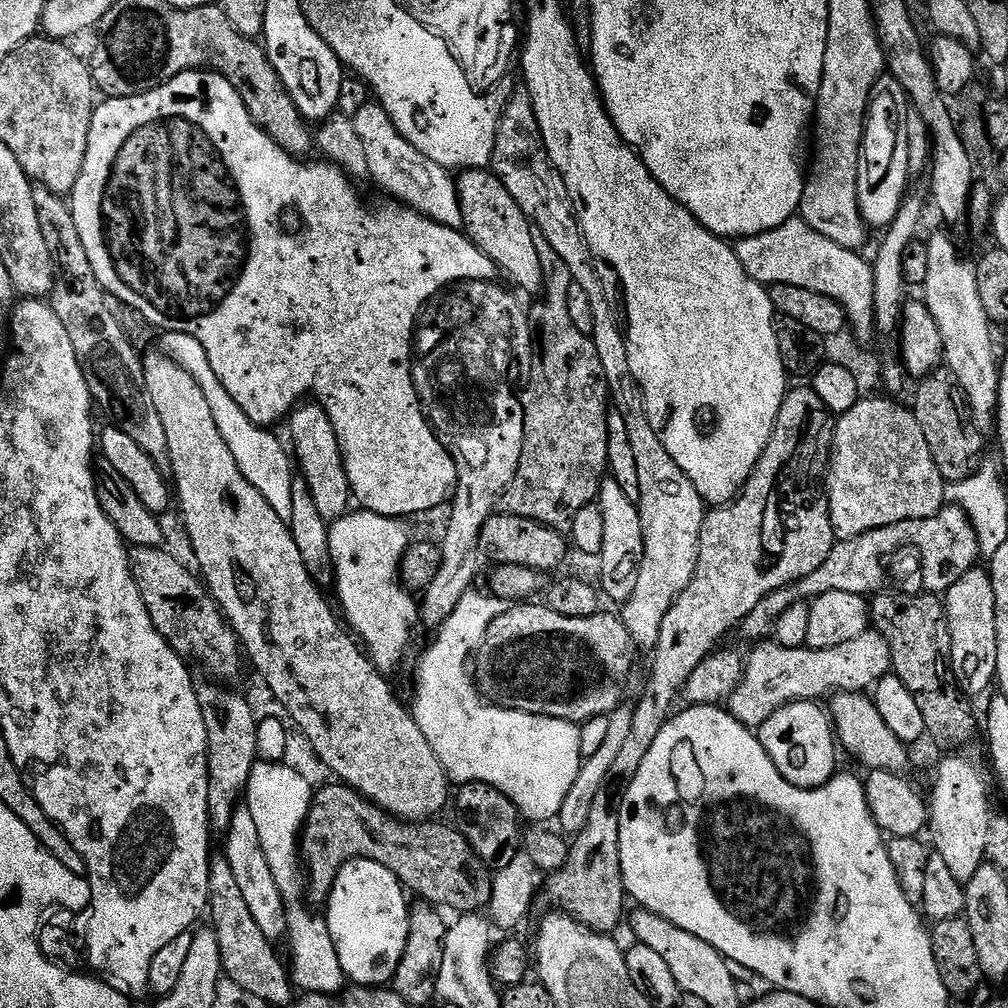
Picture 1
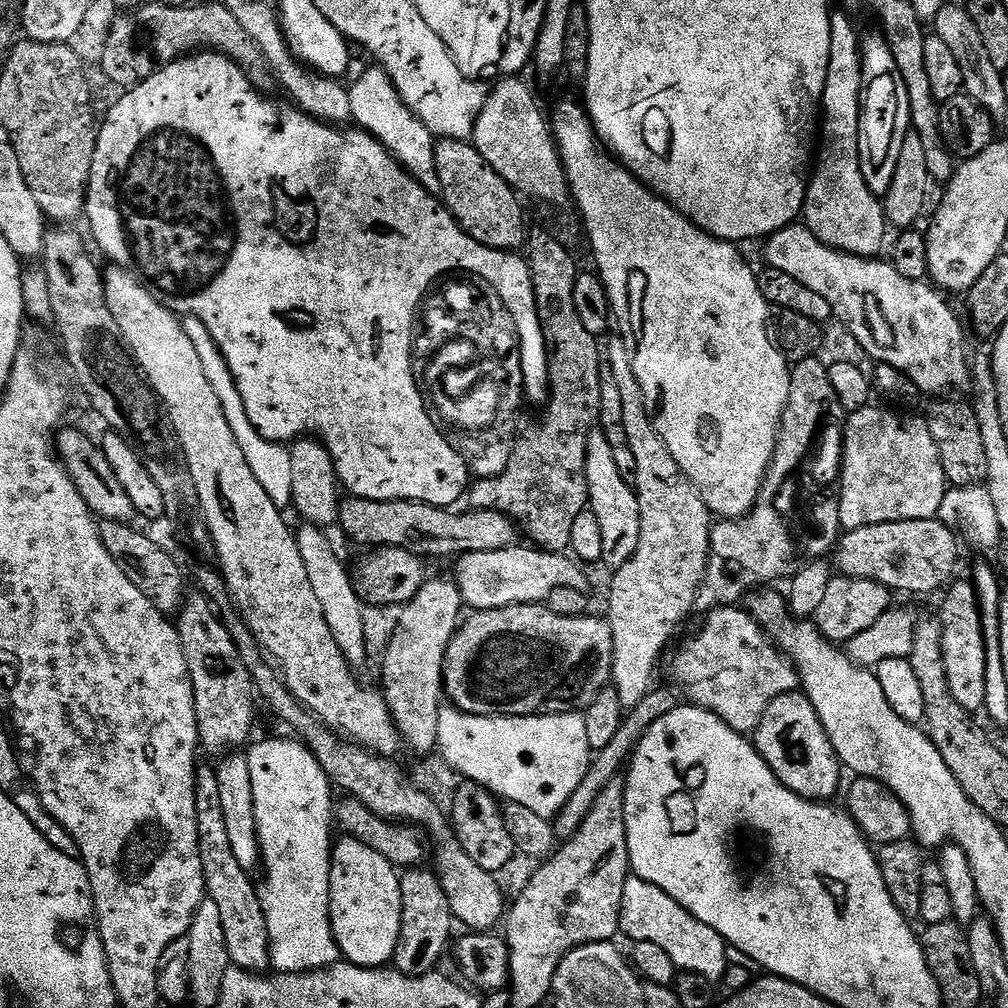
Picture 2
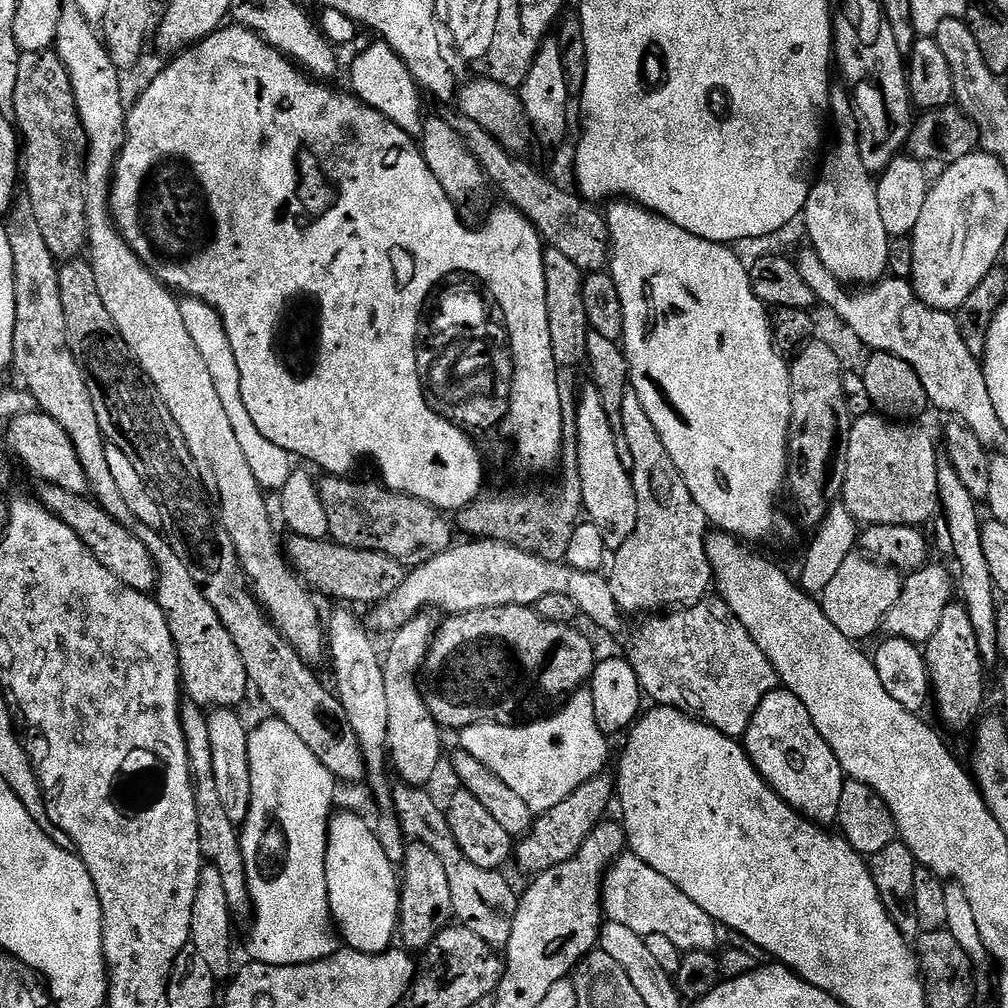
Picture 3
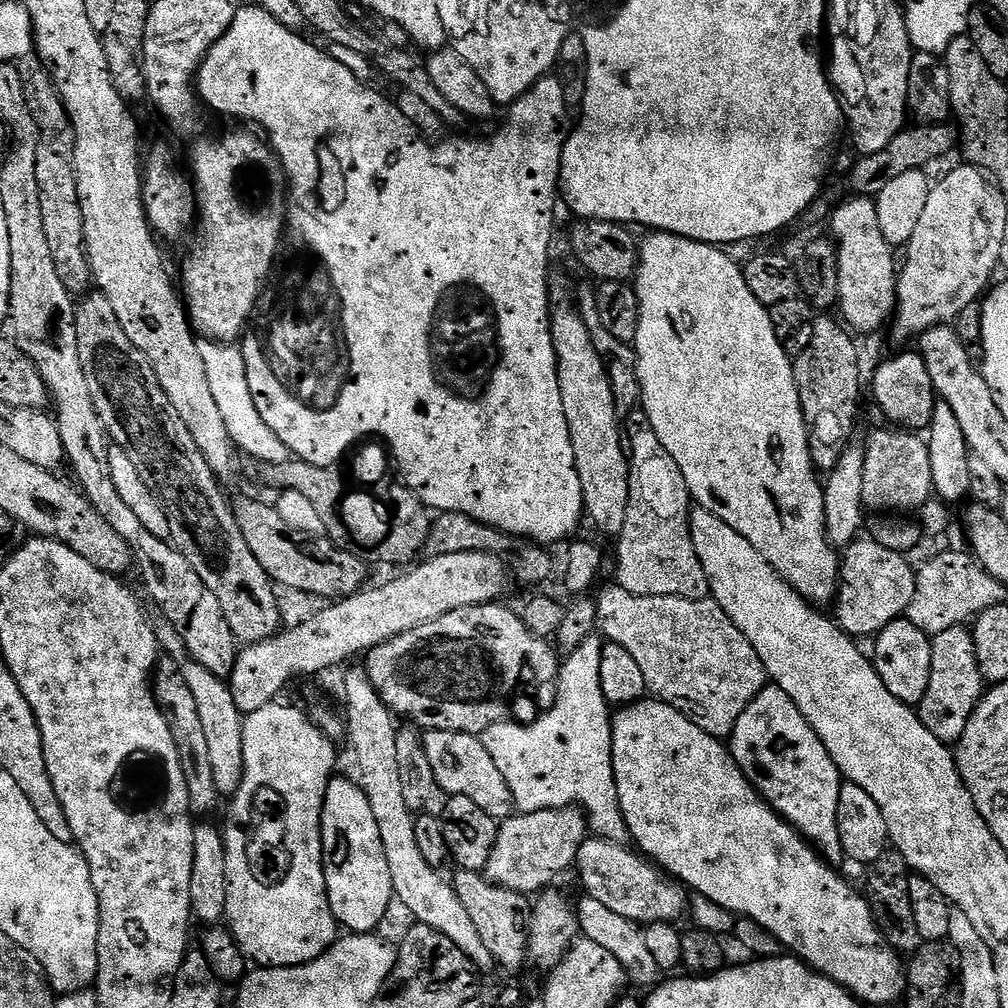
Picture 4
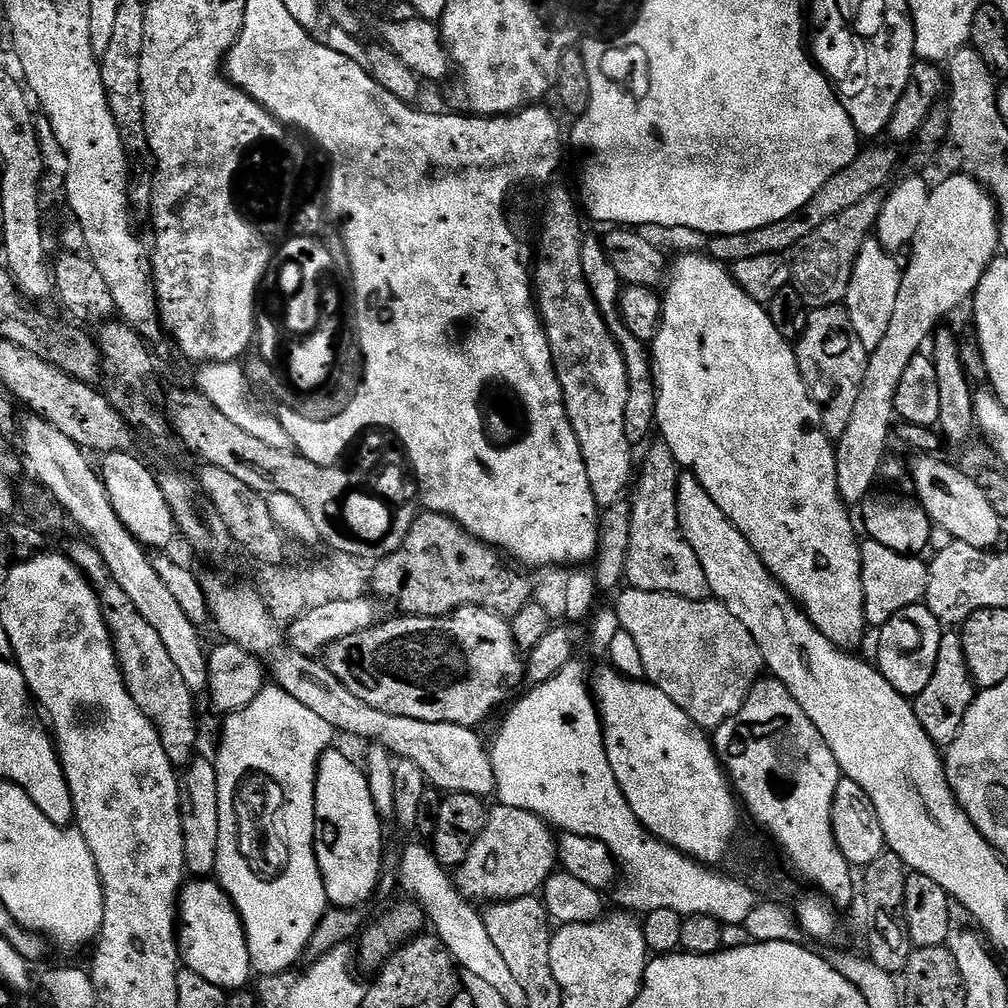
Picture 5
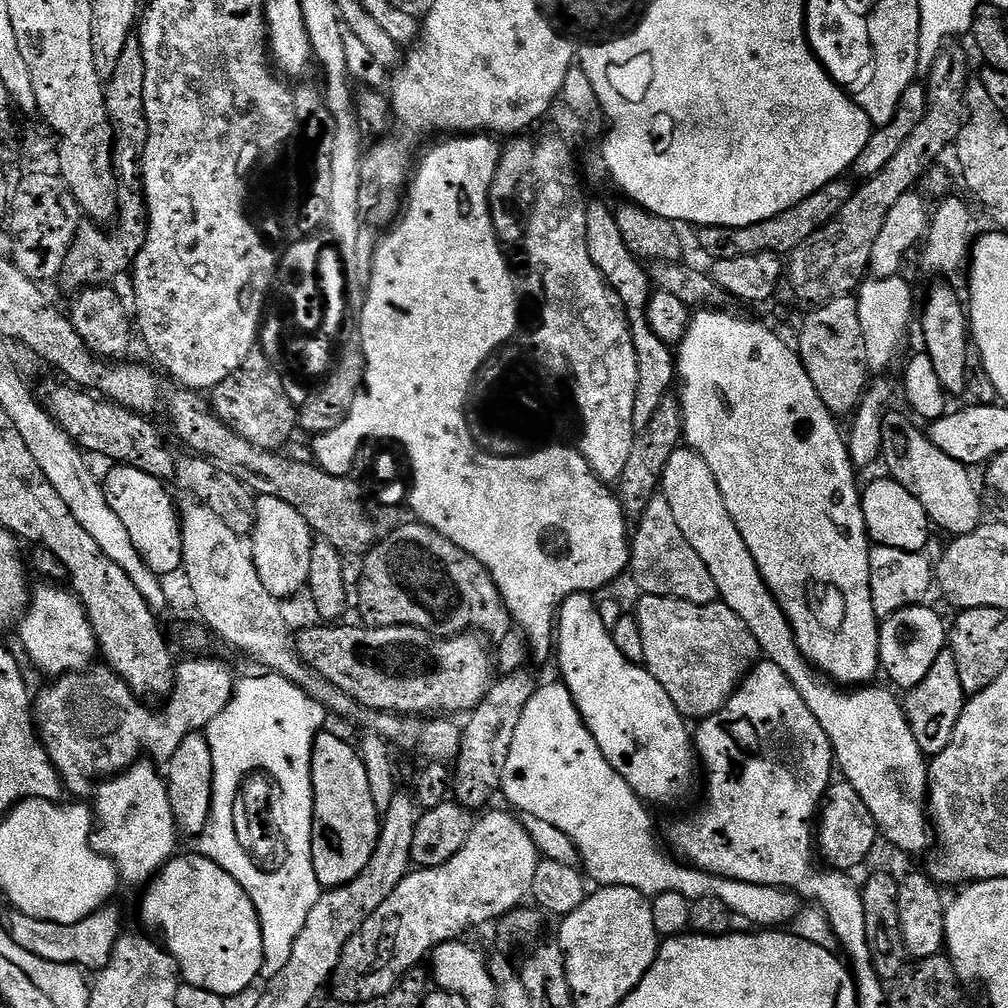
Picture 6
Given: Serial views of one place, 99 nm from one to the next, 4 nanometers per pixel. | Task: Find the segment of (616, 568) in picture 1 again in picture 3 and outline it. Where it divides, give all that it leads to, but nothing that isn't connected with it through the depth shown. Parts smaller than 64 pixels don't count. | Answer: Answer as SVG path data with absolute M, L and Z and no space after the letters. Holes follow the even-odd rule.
M585 387L576 401L576 449L578 470L582 482L583 511L587 519L602 534L602 542L610 550L620 548L638 522L638 498L632 485L632 473L622 466L618 450L622 447L618 434L610 426L606 406L602 406L602 394L596 388Z

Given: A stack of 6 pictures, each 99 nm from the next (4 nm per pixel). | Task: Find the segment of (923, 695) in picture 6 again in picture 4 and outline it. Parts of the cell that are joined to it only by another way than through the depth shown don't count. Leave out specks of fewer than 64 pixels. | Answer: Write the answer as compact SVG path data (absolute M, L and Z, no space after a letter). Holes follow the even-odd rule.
M967 627L942 630L942 634L931 637L931 644L930 680L925 696L919 702L918 715L922 726L926 726L934 738L952 746L962 738L962 730L966 730L970 714L974 714L980 697L986 691L986 681L978 670L972 633Z

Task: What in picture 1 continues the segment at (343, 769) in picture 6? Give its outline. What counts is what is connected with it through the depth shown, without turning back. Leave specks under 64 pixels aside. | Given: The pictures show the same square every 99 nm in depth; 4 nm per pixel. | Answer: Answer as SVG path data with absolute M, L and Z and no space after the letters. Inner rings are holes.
M352 860L340 868L340 873L332 881L326 896L326 923L342 970L353 985L375 989L377 986L388 986L393 983L396 975L394 957L397 955L398 945L403 946L408 937L410 903L408 904L407 898L409 899L406 889L400 880L394 874L390 874L386 866L378 866L378 862Z

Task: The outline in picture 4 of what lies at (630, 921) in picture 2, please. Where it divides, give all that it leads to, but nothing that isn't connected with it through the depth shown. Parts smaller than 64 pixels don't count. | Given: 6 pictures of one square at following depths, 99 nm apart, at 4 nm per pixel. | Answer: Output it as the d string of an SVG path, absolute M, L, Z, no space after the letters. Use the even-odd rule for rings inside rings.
M586 838L576 854L574 868L580 871L580 884L587 896L602 902L602 906L614 910L614 914L622 914L622 918L633 920L635 924L670 924L679 921L679 916L686 912L685 893L671 879L665 878L659 867L631 847L612 840Z

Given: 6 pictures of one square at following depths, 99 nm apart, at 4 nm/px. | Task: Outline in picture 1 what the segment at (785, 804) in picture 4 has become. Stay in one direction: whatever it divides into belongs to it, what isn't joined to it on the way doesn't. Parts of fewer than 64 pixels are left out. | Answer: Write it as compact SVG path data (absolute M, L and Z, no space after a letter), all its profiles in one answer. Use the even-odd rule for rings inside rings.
M798 700L795 704L785 704L766 718L758 729L760 745L774 762L774 766L795 788L821 788L837 775L836 752L838 741L830 723L827 711L820 709L819 703Z

